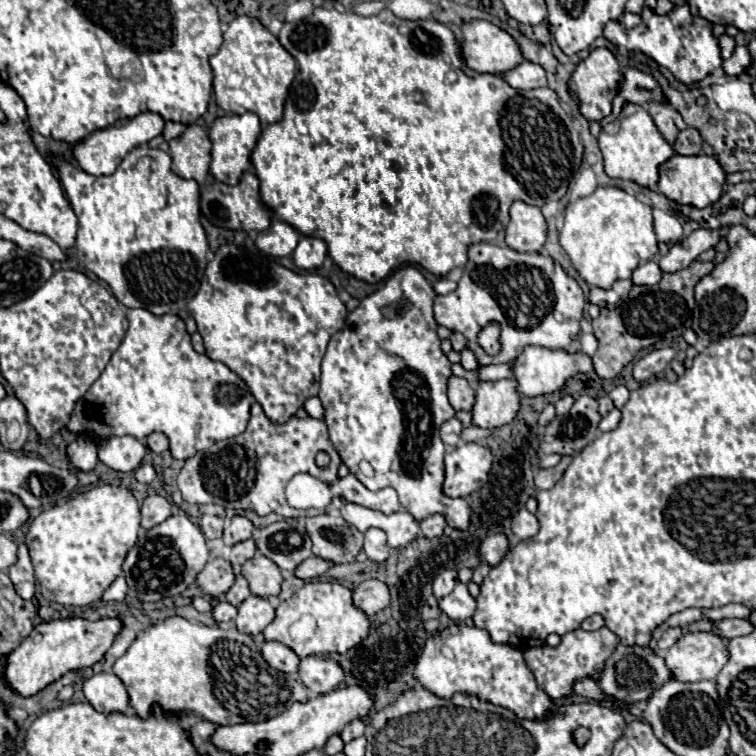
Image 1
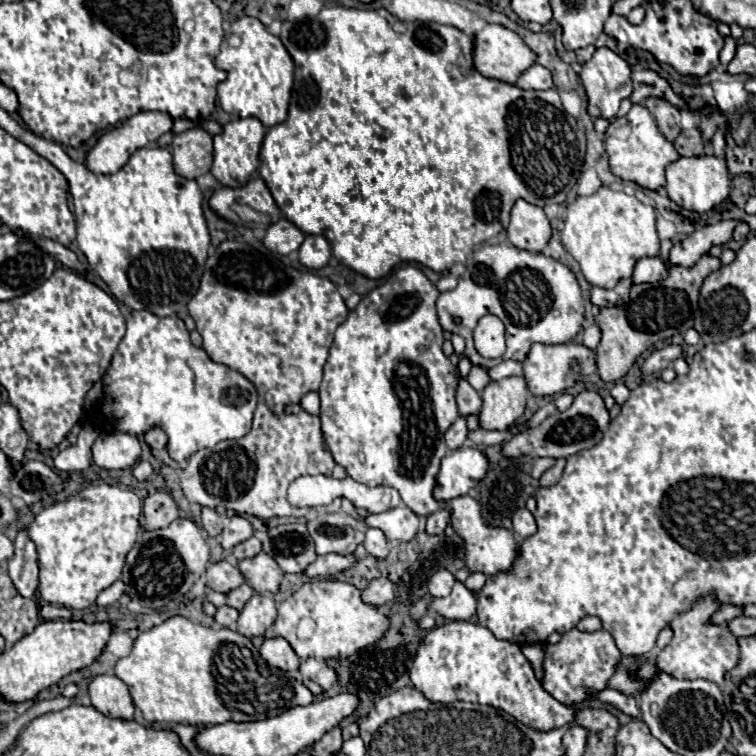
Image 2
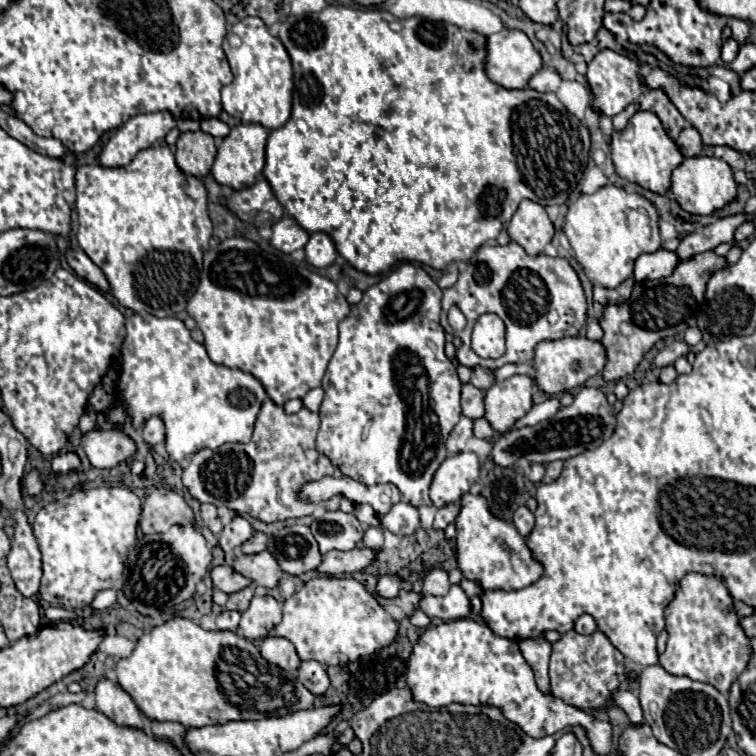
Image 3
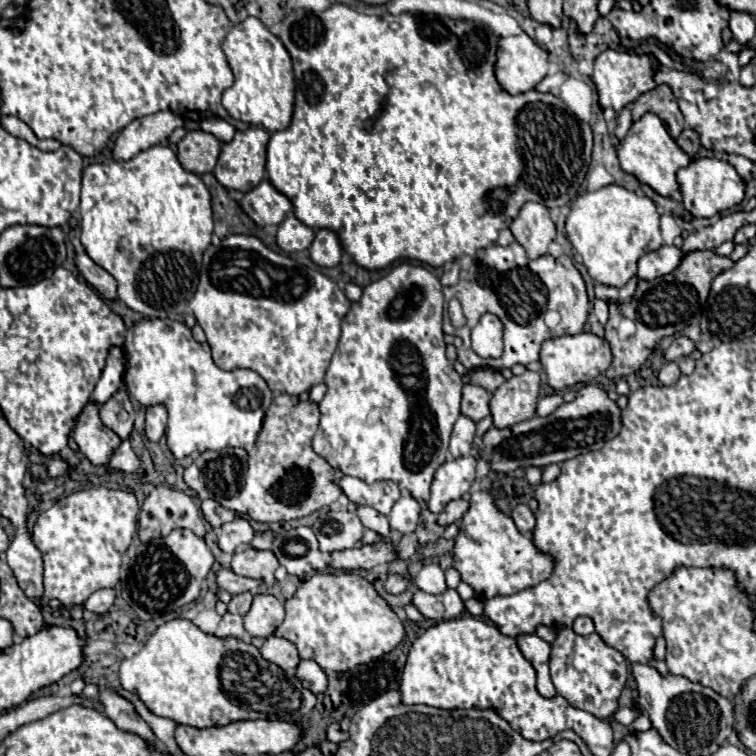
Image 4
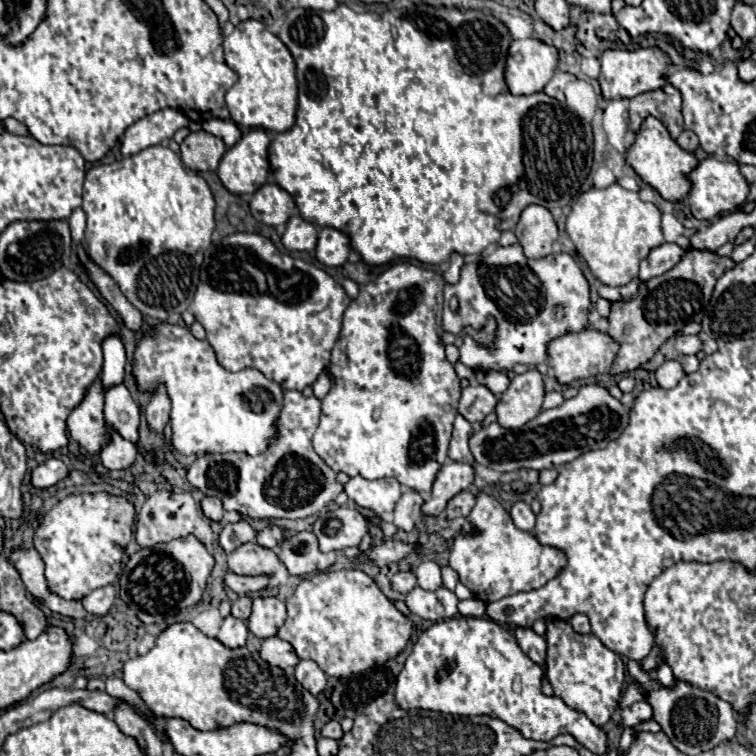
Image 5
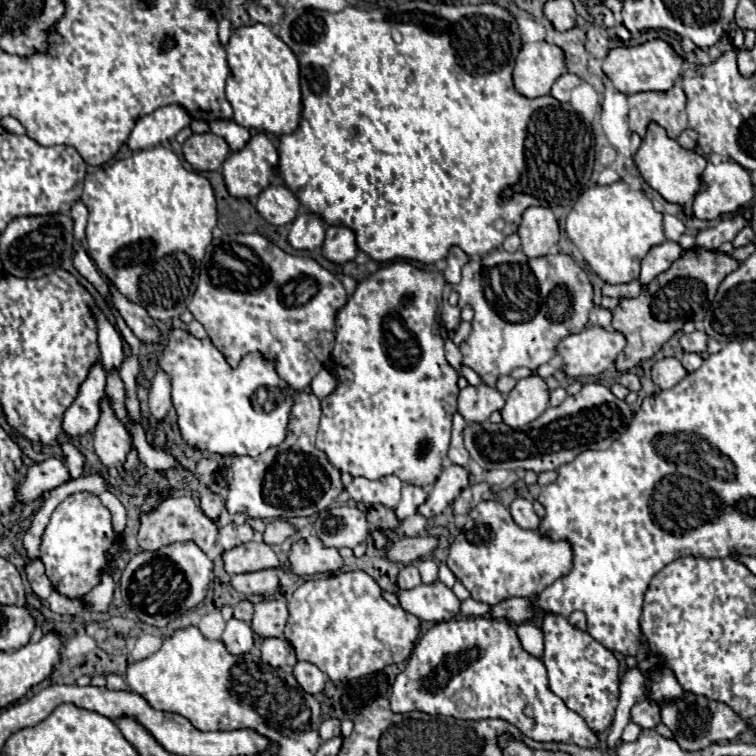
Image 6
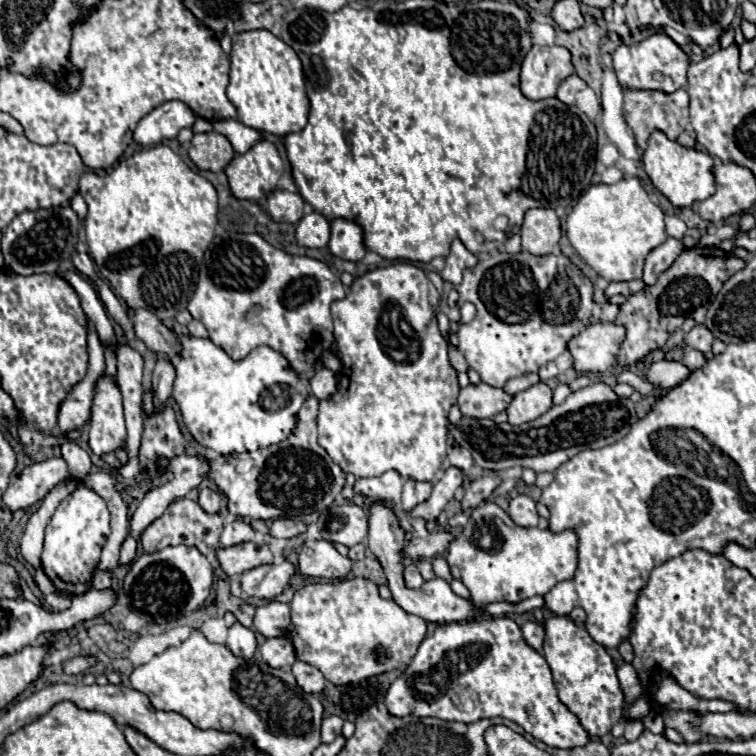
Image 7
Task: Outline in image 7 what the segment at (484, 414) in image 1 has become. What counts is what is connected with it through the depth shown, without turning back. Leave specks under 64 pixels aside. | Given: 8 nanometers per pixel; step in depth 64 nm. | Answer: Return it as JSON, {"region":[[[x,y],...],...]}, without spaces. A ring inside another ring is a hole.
{"region":[[[538,382],[536,386],[528,388],[526,392],[520,392],[514,396],[512,404],[508,406],[508,422],[514,426],[532,422],[546,414],[554,406],[552,402],[552,388],[544,382]]]}

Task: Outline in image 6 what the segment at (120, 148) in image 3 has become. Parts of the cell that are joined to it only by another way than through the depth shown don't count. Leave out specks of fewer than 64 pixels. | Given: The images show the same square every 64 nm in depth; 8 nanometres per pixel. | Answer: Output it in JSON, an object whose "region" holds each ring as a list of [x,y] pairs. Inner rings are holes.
{"region":[[[168,104],[140,118],[128,138],[130,150],[144,150],[172,140],[182,128],[190,126],[192,118],[180,104]]]}

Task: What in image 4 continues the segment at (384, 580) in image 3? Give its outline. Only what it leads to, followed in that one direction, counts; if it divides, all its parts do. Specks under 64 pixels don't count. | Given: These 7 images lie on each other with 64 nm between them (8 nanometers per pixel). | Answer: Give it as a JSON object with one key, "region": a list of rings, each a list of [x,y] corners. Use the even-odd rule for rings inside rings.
{"region":[[[388,574],[388,580],[386,580],[386,590],[390,594],[400,594],[404,590],[410,588],[410,578],[406,576],[400,576],[400,574]]]}

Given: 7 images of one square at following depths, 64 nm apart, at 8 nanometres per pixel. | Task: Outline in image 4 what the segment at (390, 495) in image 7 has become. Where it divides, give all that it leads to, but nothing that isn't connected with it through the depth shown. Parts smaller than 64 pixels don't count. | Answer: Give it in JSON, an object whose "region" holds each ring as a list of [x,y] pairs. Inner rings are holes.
{"region":[[[344,476],[342,480],[338,480],[342,492],[356,504],[356,506],[370,506],[374,510],[378,510],[380,514],[388,516],[394,502],[400,498],[400,488],[396,482],[390,480],[382,480],[382,482],[374,482],[374,484],[366,484],[360,478],[352,478],[352,476]]]}

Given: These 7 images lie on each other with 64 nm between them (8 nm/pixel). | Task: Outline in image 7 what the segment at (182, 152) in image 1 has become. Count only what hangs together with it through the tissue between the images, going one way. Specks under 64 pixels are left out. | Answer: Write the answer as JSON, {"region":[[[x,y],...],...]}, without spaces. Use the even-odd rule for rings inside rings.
{"region":[[[218,132],[194,134],[188,156],[200,170],[222,172],[234,160],[234,148],[228,138]]]}

